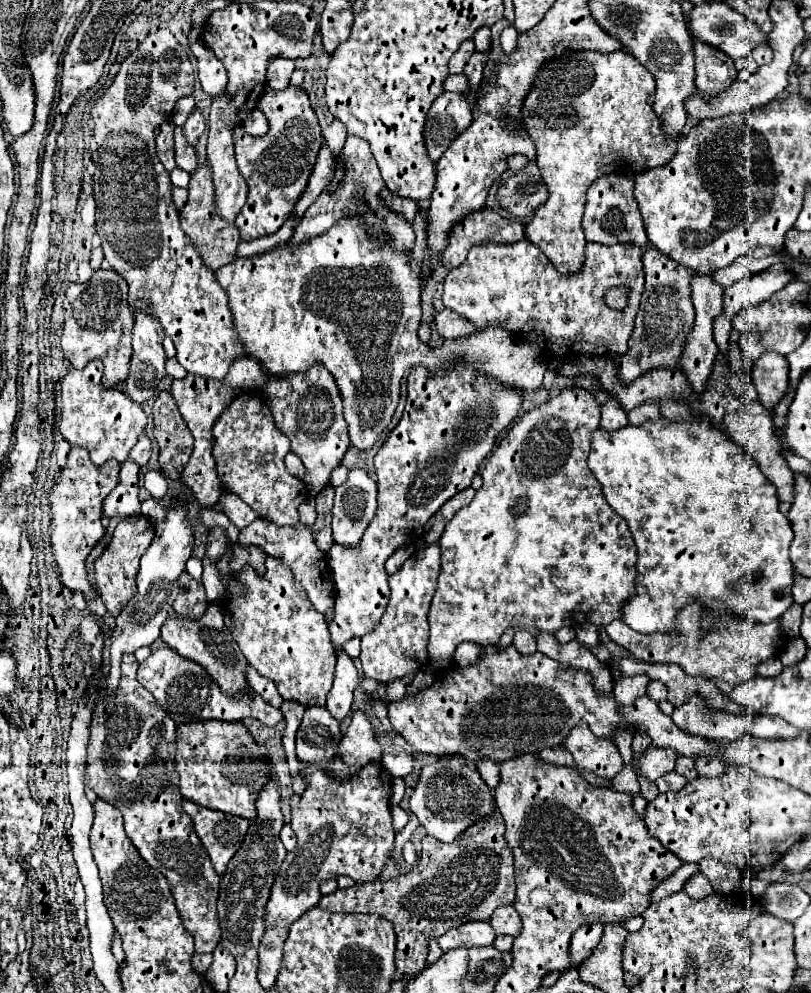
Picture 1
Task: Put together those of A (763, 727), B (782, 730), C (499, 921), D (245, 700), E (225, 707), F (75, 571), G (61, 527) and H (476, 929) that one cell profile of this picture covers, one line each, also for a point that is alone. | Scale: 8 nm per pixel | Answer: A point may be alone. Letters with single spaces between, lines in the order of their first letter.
A B
C
D E
F G
H

